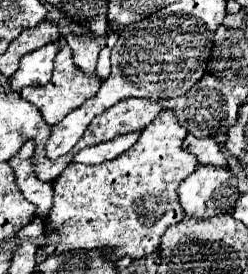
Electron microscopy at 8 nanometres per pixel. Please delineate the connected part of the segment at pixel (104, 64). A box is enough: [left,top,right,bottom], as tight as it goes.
[98,34,116,82]

